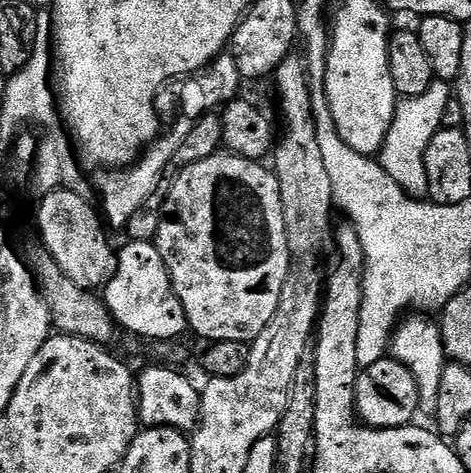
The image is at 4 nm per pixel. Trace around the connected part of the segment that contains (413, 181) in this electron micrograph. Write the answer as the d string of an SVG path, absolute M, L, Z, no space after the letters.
M433 80L431 87L423 95L403 97L397 102L397 110L391 119L385 141L381 144L379 160L383 171L413 197L424 198L428 194L427 167L424 166L424 155L428 144L446 124L445 112L451 105L451 85L448 81Z

